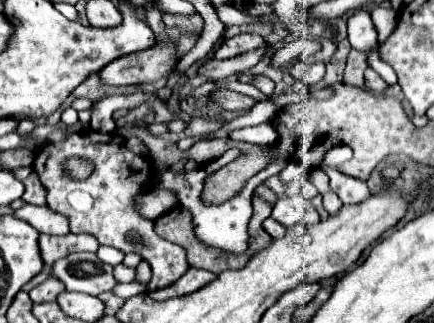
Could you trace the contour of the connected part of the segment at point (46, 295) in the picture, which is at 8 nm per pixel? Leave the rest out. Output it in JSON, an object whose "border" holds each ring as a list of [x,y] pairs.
{"border":[[[50,276],[46,282],[42,282],[40,286],[32,288],[28,294],[30,294],[32,302],[54,302],[56,296],[58,296],[62,290],[64,290],[62,282]]]}

